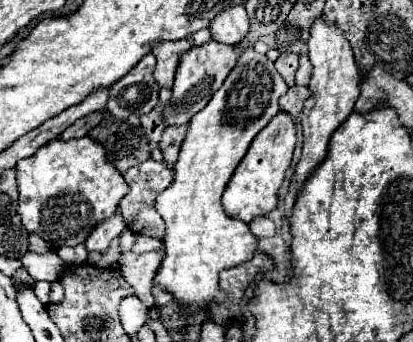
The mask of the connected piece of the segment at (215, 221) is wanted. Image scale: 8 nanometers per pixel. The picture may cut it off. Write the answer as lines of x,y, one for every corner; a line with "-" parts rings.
252,48
240,54
236,68
230,72
226,82
220,90
214,92
212,100
206,104
204,110
192,116
186,138
180,148
180,156
174,164
174,182
158,194
156,210
166,222
166,236
164,236
164,258
154,276
154,286
172,294
180,312
190,314
196,310
210,310
214,304
224,304
226,292
218,284
218,274
224,268
240,266
242,262
250,260
258,250
258,238
250,232
250,226
238,218
232,218
222,208
222,192
230,182
236,166
244,158
250,142
254,136
276,116
278,98
288,90
282,76
274,70
274,62
270,62
264,54
254,52

